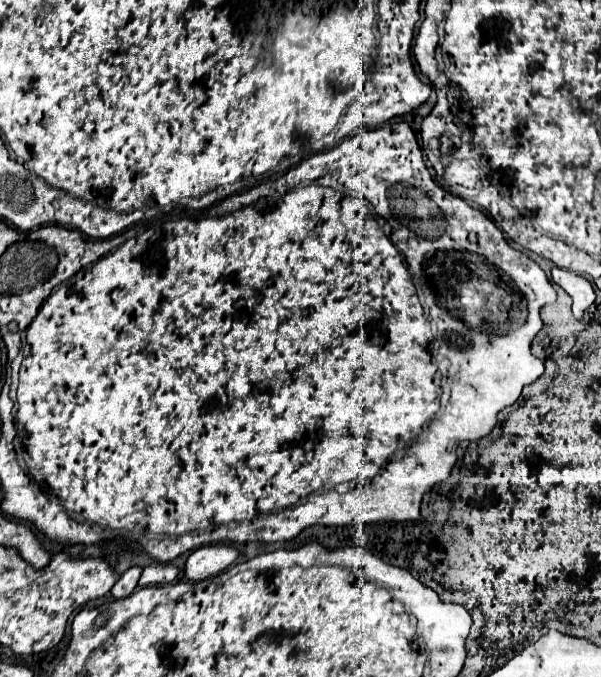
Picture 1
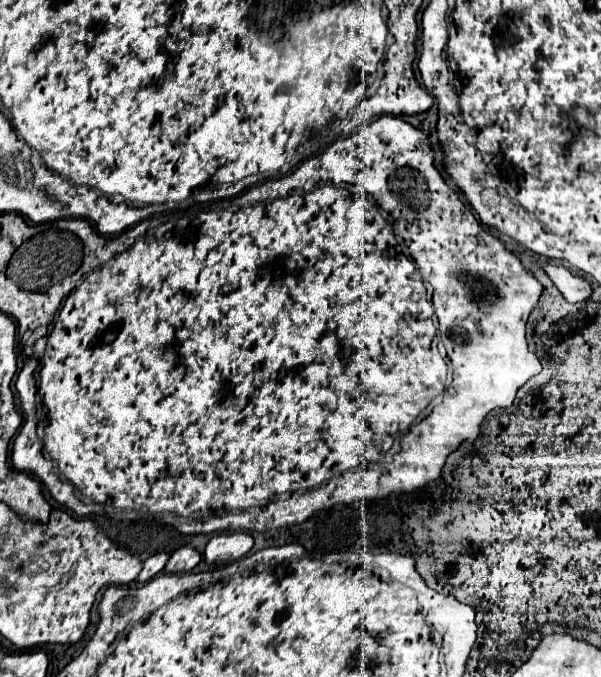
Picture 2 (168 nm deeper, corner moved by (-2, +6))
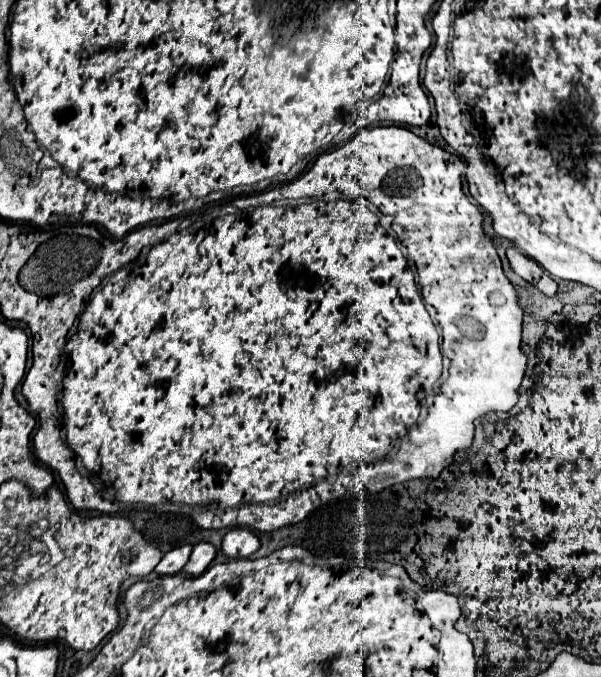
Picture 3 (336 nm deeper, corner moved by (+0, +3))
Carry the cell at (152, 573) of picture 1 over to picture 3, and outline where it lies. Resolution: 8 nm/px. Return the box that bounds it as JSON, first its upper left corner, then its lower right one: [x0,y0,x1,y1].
[182,542,216,576]

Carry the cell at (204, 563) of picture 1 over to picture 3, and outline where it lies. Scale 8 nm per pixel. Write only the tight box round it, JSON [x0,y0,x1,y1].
[222,528,260,558]

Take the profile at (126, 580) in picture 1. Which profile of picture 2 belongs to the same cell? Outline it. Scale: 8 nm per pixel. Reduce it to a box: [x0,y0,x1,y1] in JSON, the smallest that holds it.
[138,553,170,583]

